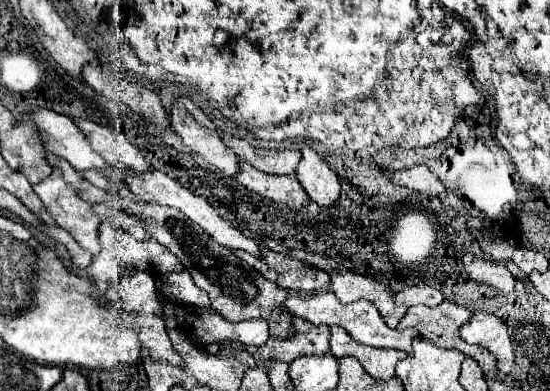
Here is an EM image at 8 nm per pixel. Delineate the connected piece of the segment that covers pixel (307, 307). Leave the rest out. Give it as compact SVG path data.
M291 291L291 297L287 299L285 309L289 313L295 313L297 317L311 321L313 325L339 325L339 327L347 329L357 343L371 345L371 347L385 347L385 349L401 349L408 355L412 354L413 339L421 337L417 329L403 329L403 331L389 329L385 325L385 321L379 317L379 311L369 301L355 301L355 303L349 303L349 305L341 305L331 291L315 293L311 297L301 297L301 293Z

